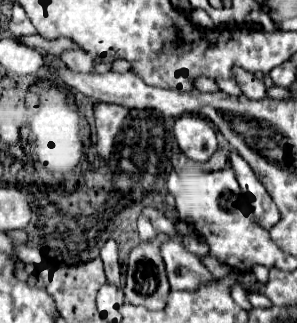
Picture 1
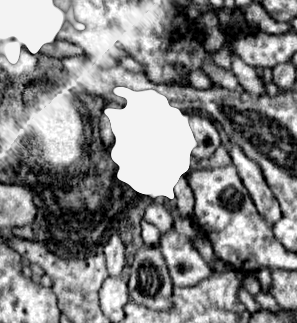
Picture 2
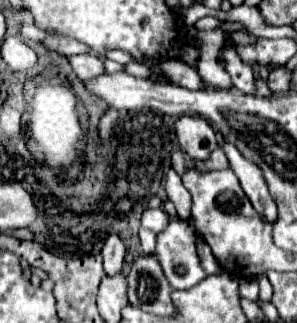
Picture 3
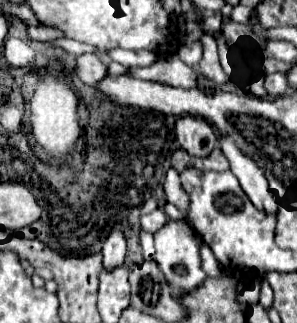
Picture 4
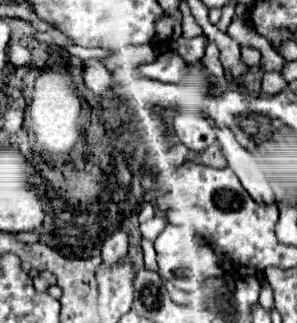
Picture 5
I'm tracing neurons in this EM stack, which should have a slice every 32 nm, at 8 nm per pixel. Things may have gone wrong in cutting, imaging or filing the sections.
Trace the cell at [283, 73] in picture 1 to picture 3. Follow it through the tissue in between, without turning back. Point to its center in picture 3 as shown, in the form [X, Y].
[279, 81]

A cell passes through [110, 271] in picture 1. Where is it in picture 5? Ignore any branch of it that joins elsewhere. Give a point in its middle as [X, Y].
[116, 249]

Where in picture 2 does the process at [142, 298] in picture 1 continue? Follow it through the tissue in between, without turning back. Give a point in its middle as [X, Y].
[150, 282]

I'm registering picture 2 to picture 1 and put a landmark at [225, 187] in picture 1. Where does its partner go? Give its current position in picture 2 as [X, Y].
[228, 184]

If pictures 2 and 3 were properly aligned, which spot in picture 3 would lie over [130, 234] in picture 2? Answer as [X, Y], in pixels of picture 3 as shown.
[127, 237]

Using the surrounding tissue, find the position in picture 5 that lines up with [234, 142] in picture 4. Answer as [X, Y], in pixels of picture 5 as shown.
[233, 138]

